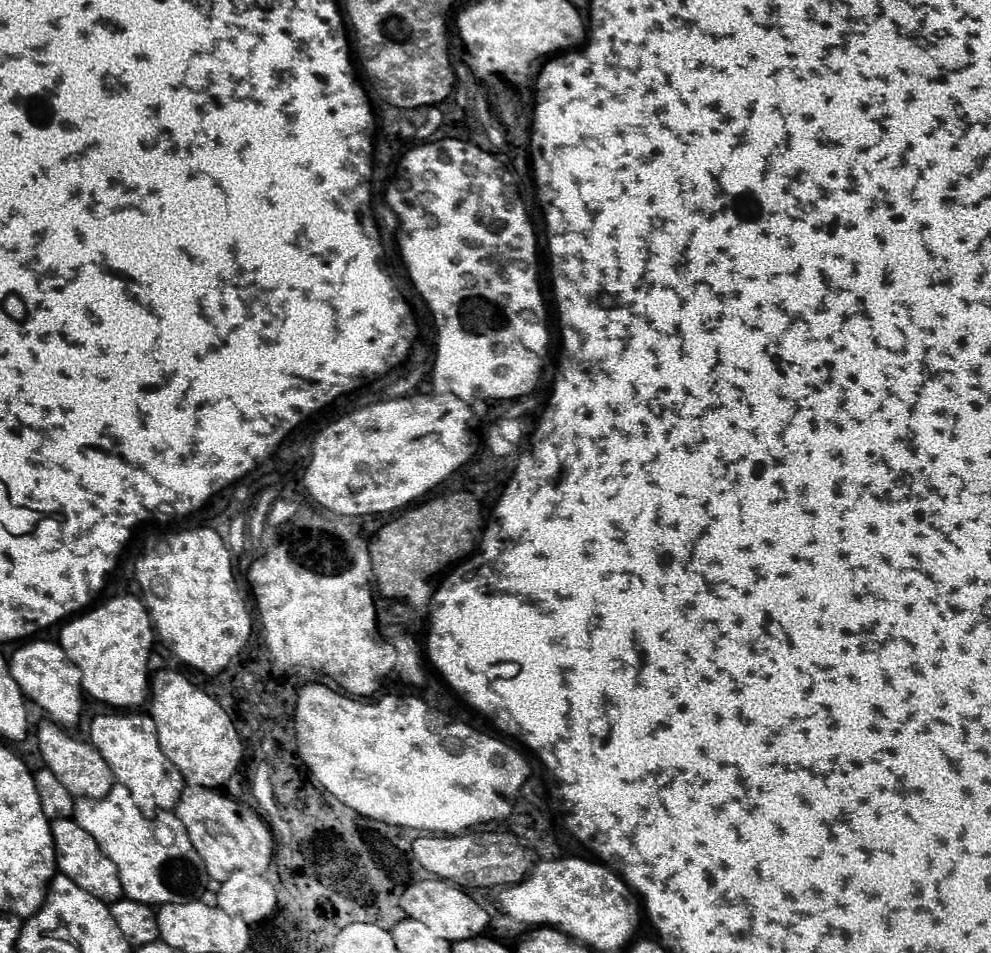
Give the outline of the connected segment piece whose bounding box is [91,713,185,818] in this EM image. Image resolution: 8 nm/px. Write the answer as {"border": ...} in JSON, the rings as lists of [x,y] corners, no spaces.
{"border":[[[149,714],[95,716],[91,720],[91,740],[101,750],[117,780],[131,790],[135,804],[147,818],[153,816],[155,804],[165,810],[173,810],[177,806],[177,800],[185,786],[185,776],[183,772],[179,772],[177,764],[167,760],[167,756],[163,756],[163,752],[159,750],[155,722]]]}

